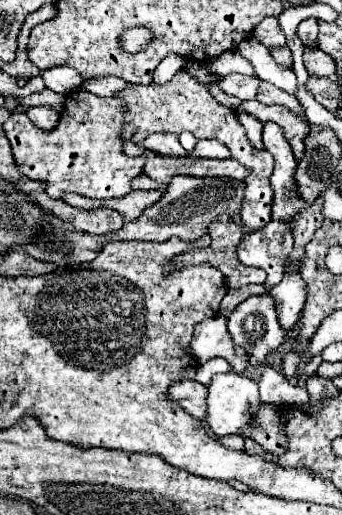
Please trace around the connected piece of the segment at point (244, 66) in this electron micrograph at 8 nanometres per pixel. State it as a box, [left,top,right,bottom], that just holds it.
[206,50,256,76]

